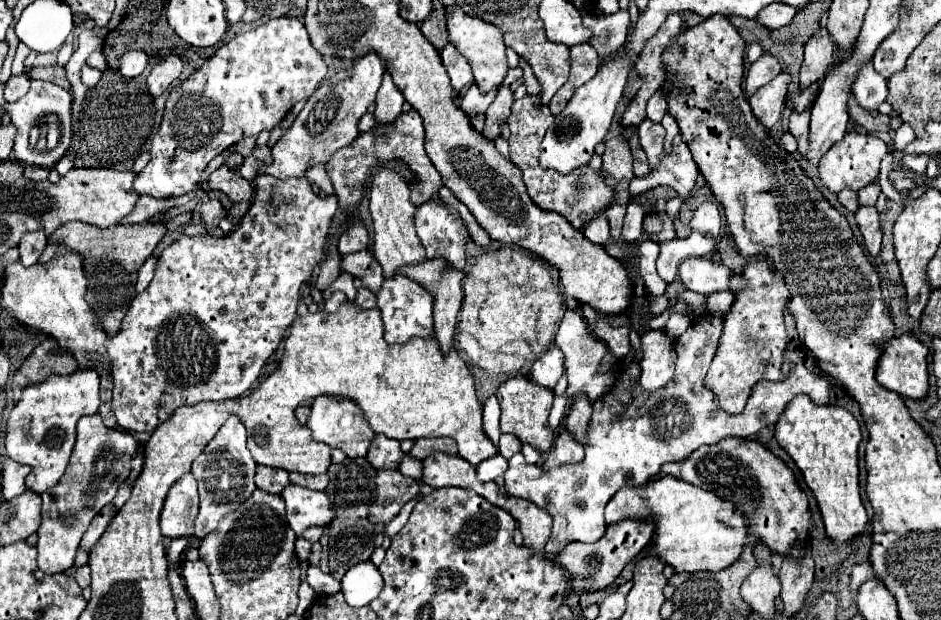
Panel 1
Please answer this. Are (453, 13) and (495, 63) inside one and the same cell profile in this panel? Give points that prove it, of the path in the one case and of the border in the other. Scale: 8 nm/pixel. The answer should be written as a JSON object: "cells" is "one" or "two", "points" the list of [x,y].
{"cells":"one","points":[[473,42]]}

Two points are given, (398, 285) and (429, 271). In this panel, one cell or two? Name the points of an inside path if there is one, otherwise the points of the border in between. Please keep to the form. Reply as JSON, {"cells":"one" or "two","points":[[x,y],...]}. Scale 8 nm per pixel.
{"cells":"two","points":[[405,276],[420,282],[435,295],[433,310],[434,335]]}

